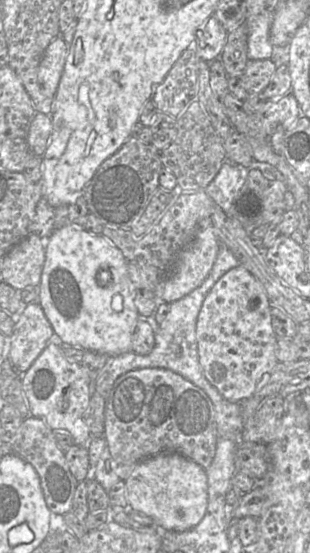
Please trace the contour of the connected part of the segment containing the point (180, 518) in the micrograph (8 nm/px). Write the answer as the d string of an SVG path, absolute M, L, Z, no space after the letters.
M166 452L142 460L125 480L125 486L129 508L152 518L162 531L190 530L206 513L206 470L179 453Z

